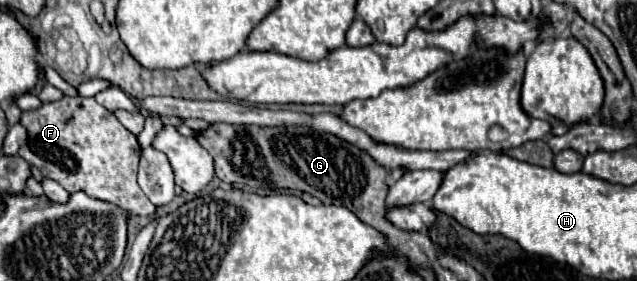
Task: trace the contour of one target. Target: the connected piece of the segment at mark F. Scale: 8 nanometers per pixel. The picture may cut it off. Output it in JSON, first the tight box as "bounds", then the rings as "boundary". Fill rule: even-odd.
{"bounds":[20,97,158,217],"boundary":[[[62,97],[54,103],[44,103],[36,111],[24,111],[20,123],[28,129],[28,141],[20,147],[20,157],[54,179],[66,191],[84,191],[86,195],[114,203],[128,211],[130,217],[154,215],[158,209],[142,195],[136,183],[140,145],[106,107],[94,97]]]}

